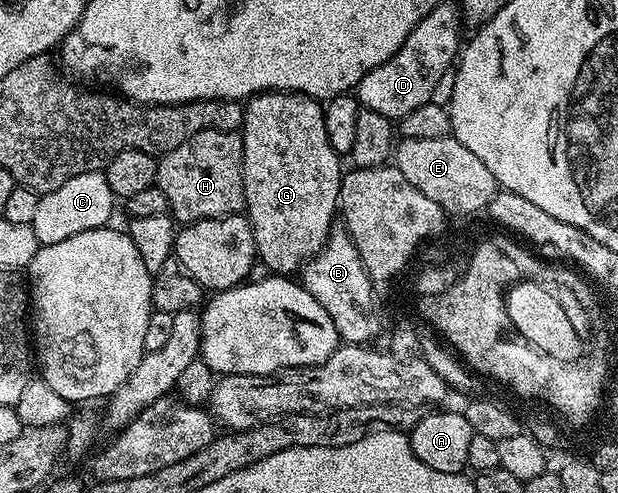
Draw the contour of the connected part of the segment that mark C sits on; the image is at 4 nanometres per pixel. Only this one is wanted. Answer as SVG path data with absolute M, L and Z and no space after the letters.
M89 169L77 177L69 177L61 189L40 195L30 225L33 233L37 233L40 244L65 241L65 237L73 237L73 233L85 233L89 229L108 226L112 222L111 214L114 213L115 206L117 200L109 189L106 174L99 169Z

